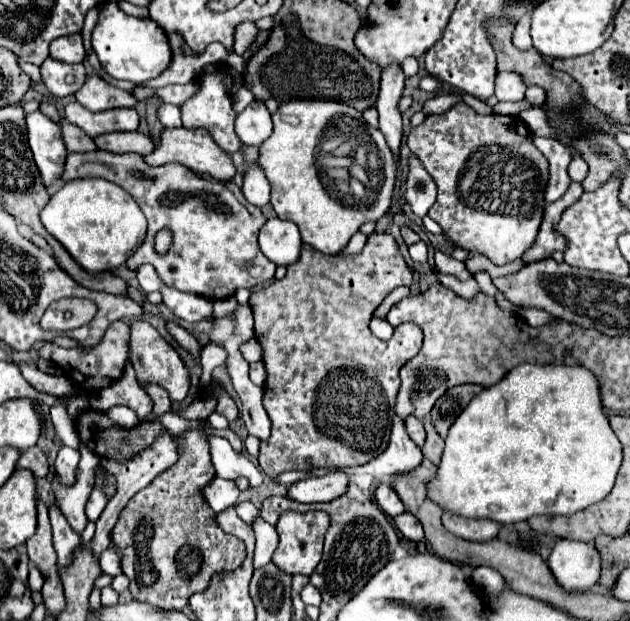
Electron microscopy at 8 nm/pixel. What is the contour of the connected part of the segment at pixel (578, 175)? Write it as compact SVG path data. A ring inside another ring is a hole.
M574 156L570 166L568 166L568 176L574 180L574 182L582 182L588 174L588 166L586 162L582 160L582 156Z

